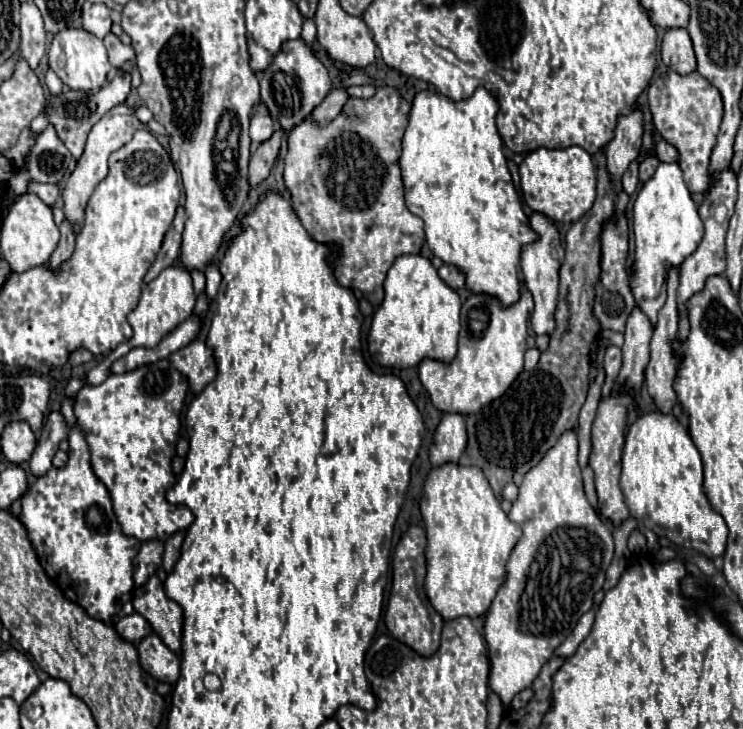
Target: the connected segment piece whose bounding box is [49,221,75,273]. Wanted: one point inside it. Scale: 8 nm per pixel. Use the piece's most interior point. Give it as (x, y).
(64, 250)

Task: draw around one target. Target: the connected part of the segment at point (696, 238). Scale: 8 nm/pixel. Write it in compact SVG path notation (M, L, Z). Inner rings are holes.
M659 163L653 177L649 177L641 185L635 205L633 205L633 233L635 233L635 275L631 275L631 289L633 289L635 301L639 303L639 307L649 315L651 323L655 323L657 311L665 303L665 291L667 291L665 281L667 281L669 267L679 267L685 261L685 257L689 257L689 253L693 253L693 249L697 249L697 243L701 241L701 233L703 233L703 221L697 213L697 205L695 205L691 193L685 185L679 163Z

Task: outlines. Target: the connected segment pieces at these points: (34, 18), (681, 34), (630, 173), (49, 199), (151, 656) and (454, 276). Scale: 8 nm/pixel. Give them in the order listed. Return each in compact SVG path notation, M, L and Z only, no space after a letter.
M33 3L21 5L21 57L31 69L37 69L47 47L47 33L43 29L43 19Z
M667 29L665 31L663 41L661 41L661 59L669 69L681 75L693 73L697 69L691 37L687 29Z
M633 161L633 163L629 165L629 169L623 173L621 185L623 185L623 191L625 191L627 195L631 195L631 193L637 189L639 179L637 179L637 163L635 163L635 161Z
M29 181L27 183L27 193L37 195L45 205L53 205L55 199L59 197L59 187L57 185L45 185L45 183L37 183L37 181Z
M155 633L147 635L137 645L137 651L139 651L139 661L145 673L149 673L157 681L171 683L171 685L177 681L181 659L161 641L159 635Z
M443 265L443 267L439 267L439 275L441 275L441 279L443 279L451 289L459 289L459 287L465 285L465 275L463 275L463 271L461 271L459 267L455 267L455 265Z

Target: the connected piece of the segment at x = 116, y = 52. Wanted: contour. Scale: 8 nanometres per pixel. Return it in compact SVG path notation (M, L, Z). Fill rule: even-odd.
M109 33L104 38L104 45L108 49L111 65L116 68L121 68L126 61L132 61L135 58L132 46L123 44L113 33Z

